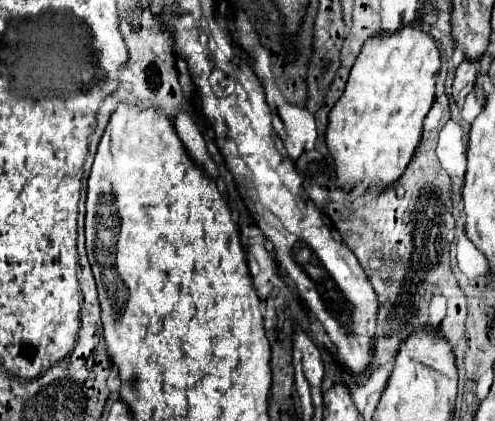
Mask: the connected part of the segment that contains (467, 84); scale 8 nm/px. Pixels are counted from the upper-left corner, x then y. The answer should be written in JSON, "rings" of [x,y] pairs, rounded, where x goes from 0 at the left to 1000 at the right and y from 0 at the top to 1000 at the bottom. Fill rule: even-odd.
{"rings":[[[935,140],[935,150],[919,169],[919,192],[915,192],[915,230],[927,254],[935,254],[939,226],[956,211],[960,183],[964,183],[964,150]]]}

